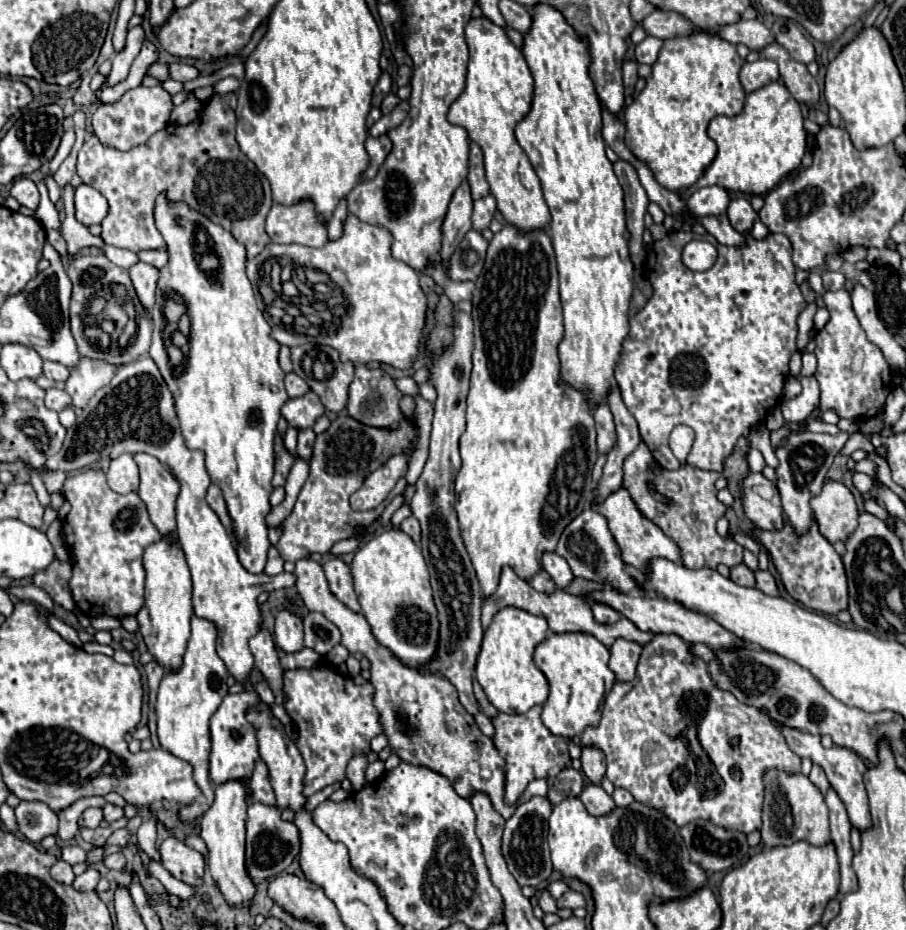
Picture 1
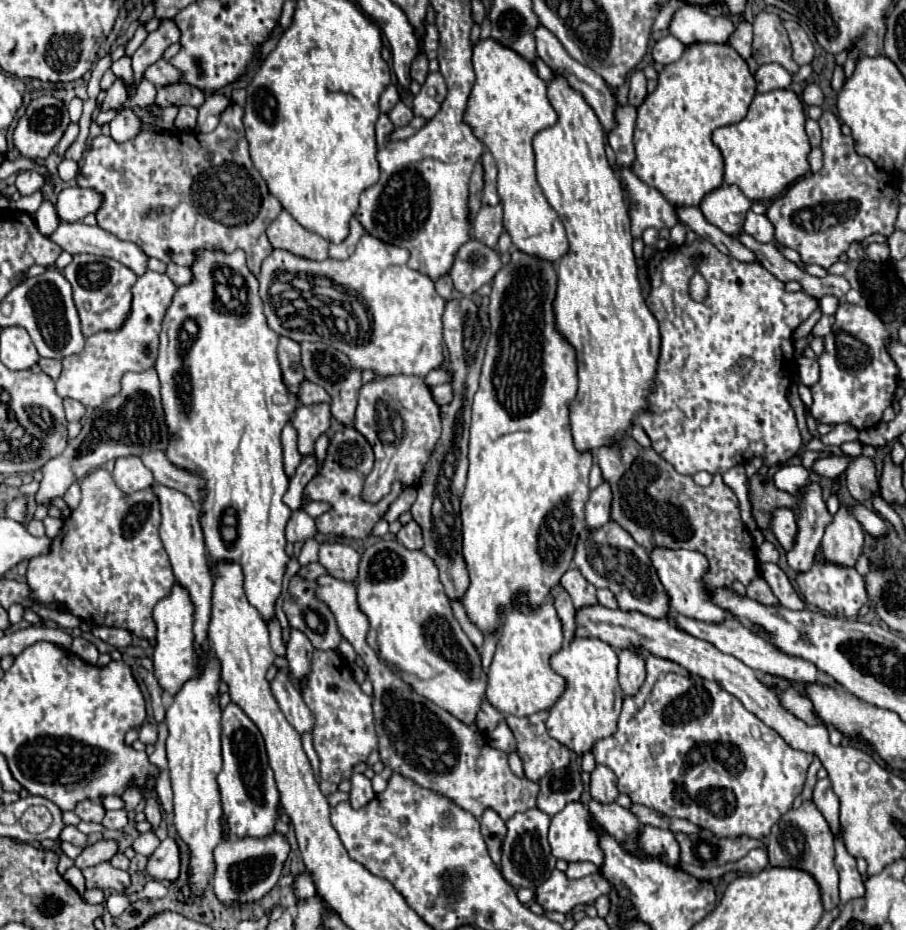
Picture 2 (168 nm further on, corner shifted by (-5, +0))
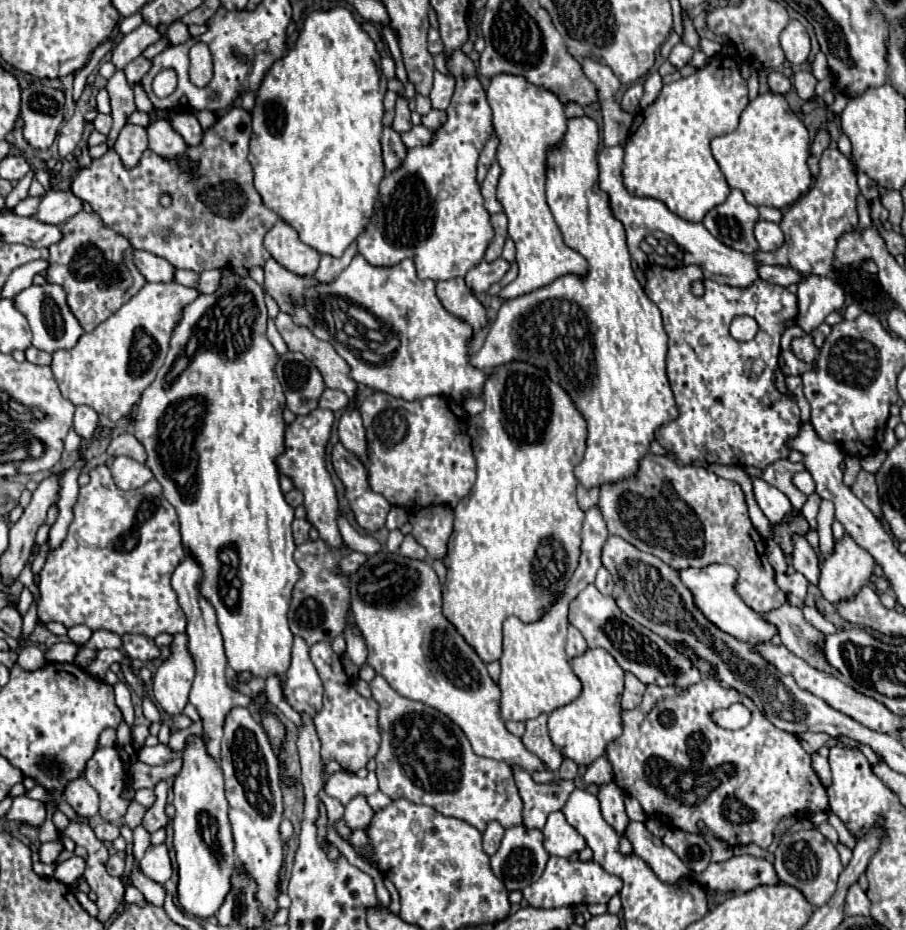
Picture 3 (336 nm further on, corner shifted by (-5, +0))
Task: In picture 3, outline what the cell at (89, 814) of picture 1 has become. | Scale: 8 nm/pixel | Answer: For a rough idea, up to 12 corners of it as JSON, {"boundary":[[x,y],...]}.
{"boundary":[[85,777],[63,797],[81,817],[99,813],[99,797]]}

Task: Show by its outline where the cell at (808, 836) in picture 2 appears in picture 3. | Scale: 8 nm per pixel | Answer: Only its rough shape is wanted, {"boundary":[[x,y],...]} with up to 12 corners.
{"boundary":[[819,829],[787,833],[773,855],[781,883],[813,907],[843,871]]}

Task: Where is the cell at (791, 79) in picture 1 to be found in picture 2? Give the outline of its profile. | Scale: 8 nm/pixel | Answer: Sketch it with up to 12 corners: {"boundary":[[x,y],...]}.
{"boundary":[[771,11],[753,19],[757,65],[779,63],[789,73],[799,65],[783,21]]}

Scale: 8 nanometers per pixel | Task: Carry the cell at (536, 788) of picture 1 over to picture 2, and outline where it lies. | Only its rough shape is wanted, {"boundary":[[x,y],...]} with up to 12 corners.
{"boundary":[[355,585],[317,597],[373,683],[381,763],[477,819],[533,809],[535,781],[417,695],[365,641]]}

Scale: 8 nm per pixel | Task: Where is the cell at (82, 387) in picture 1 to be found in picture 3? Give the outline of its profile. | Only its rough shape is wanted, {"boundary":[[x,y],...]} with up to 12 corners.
{"boundary":[[145,283],[53,353],[61,395],[123,419],[197,289]]}

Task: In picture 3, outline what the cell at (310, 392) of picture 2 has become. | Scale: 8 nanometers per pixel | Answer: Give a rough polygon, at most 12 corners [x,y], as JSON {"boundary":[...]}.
{"boundary":[[325,389],[319,397],[321,409],[341,411],[349,403],[343,391]]}

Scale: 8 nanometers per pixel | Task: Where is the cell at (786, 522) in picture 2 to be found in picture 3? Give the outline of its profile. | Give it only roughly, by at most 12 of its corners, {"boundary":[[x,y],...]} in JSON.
{"boundary":[[793,535],[793,567],[819,581],[819,561],[803,535]]}

